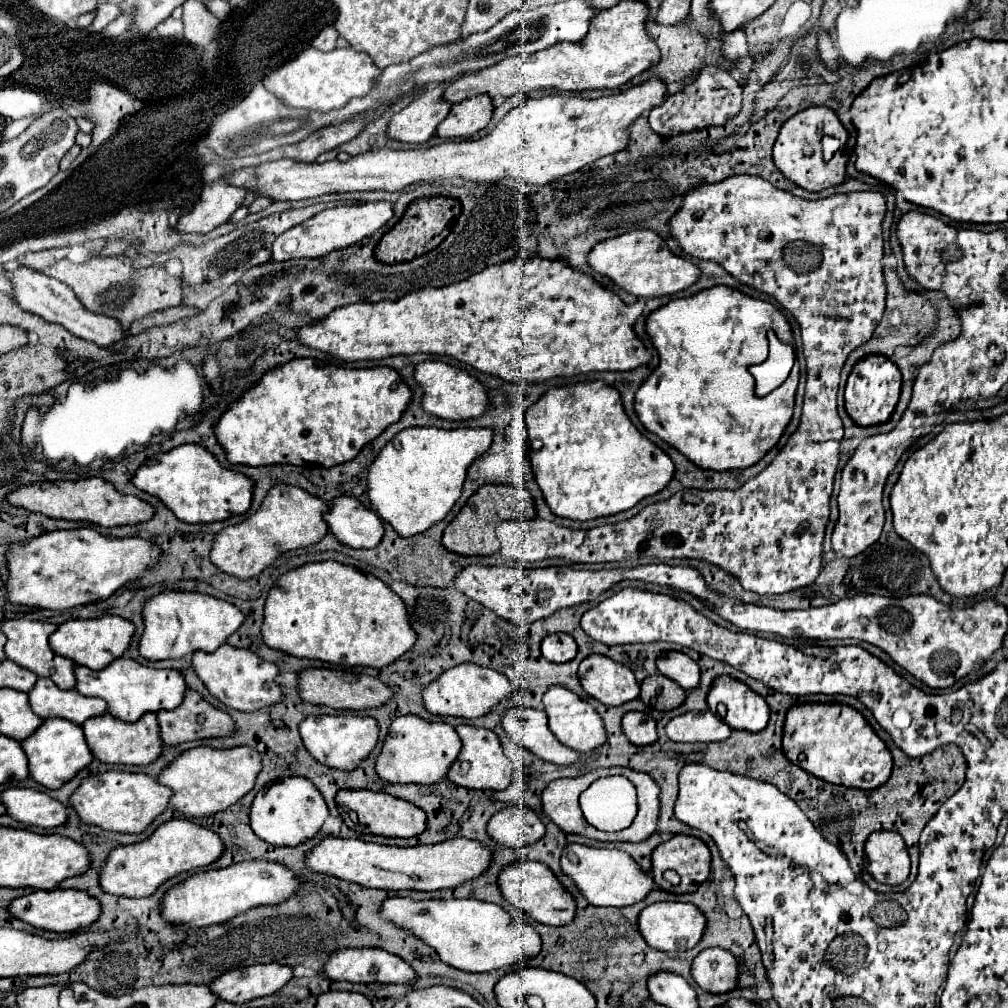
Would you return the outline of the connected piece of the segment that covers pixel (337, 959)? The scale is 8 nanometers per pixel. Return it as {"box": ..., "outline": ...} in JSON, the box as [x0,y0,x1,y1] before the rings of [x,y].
{"box":[323,948,415,982],"outline":[[[343,948],[323,964],[323,976],[333,982],[411,982],[415,972],[399,956],[379,948]]]}

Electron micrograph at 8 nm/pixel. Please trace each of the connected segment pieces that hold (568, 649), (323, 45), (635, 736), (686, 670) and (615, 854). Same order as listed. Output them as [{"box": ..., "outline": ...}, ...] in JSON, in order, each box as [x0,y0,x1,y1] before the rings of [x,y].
[{"box":[541,634,577,662],"outline":[[[549,634],[541,642],[541,654],[549,662],[569,662],[577,654],[577,644],[569,634]]]},{"box":[313,28,337,52],"outline":[[[325,28],[325,30],[321,30],[319,34],[317,34],[317,38],[313,40],[313,46],[317,48],[317,50],[325,50],[325,52],[329,52],[329,50],[333,50],[335,48],[335,40],[337,40],[337,30],[335,28]]]},{"box":[621,712,657,746],"outline":[[[627,712],[621,720],[621,730],[631,744],[645,746],[657,740],[655,720],[647,712]]]},{"box":[655,652,699,690],"outline":[[[665,652],[657,658],[655,666],[663,676],[673,678],[685,690],[699,684],[699,666],[683,652]]]},{"box":[561,844,653,906],"outline":[[[569,844],[561,854],[561,870],[569,876],[585,900],[593,906],[629,906],[643,900],[653,890],[653,878],[635,864],[635,860],[621,850],[593,848],[585,844]]]}]

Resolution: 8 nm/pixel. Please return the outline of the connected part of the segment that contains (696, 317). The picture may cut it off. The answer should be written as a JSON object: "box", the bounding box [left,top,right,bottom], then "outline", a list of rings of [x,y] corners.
{"box":[633,286,797,470],"outline":[[[713,286],[653,310],[645,320],[645,332],[659,354],[659,366],[635,392],[633,408],[639,422],[701,468],[735,470],[759,462],[777,444],[789,424],[797,390],[797,378],[787,378],[787,382],[765,398],[753,392],[749,366],[765,362],[769,352],[769,330],[773,330],[781,342],[793,342],[789,322],[775,306],[729,286]]]}

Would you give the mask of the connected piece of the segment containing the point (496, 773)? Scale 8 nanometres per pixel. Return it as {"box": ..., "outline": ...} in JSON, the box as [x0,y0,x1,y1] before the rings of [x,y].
{"box":[447,724,513,790],"outline":[[[465,724],[457,726],[455,732],[459,732],[459,738],[463,742],[461,756],[457,758],[457,762],[469,762],[469,772],[467,774],[459,774],[457,768],[451,768],[447,780],[455,782],[459,786],[465,786],[465,788],[473,788],[473,790],[479,790],[479,788],[503,790],[503,788],[507,788],[509,782],[511,782],[513,764],[503,754],[503,748],[499,744],[499,738],[491,730],[487,730],[487,728],[475,728],[475,726],[465,726]]]}

